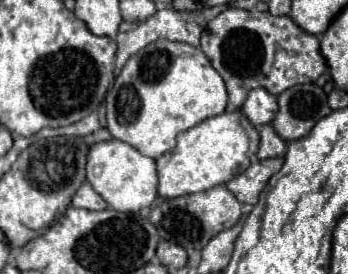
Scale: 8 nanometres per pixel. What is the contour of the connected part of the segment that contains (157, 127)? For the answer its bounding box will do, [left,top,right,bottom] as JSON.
[106,39,226,159]

